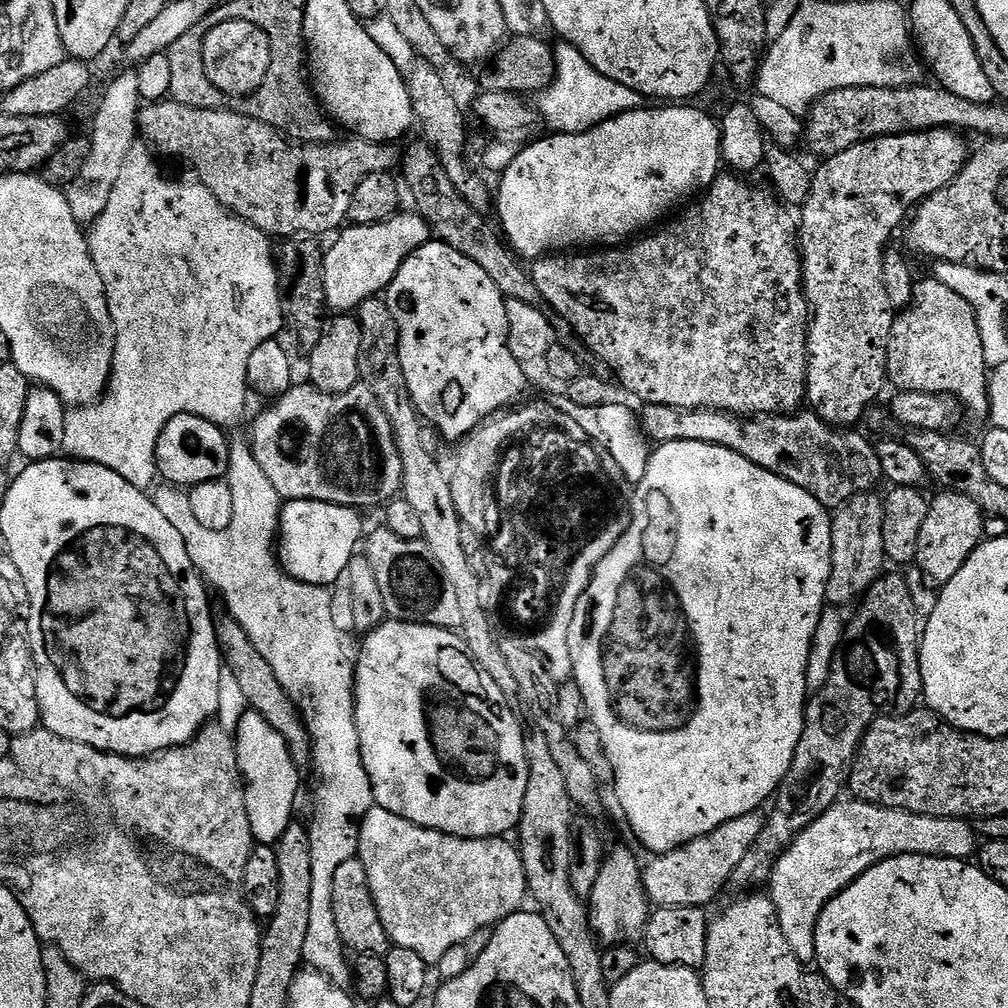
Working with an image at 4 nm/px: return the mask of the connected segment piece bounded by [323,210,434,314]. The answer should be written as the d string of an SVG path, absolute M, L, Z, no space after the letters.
M416 210L397 211L396 215L377 224L345 227L323 253L327 307L336 314L352 314L362 302L379 297L392 284L404 259L429 243L433 236L428 221Z

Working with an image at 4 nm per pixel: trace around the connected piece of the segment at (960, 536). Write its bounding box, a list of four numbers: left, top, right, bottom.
[915,490,985,586]

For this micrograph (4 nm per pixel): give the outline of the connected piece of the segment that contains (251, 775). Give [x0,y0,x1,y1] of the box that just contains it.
[234,710,301,845]

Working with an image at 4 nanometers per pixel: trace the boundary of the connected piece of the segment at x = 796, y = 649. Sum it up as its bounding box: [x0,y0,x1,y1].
[569,441,832,854]

